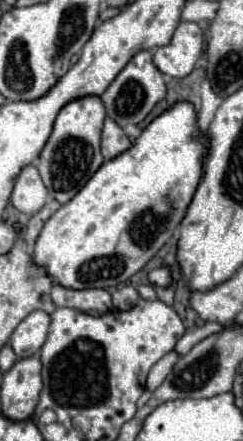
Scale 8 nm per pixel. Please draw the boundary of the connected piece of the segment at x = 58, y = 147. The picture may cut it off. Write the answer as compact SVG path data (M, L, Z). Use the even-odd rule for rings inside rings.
M85 96L61 108L51 138L47 140L43 152L35 162L35 168L39 170L41 180L49 190L49 196L59 204L69 202L103 164L103 156L99 150L103 120L105 108L101 106L101 98L97 96Z

